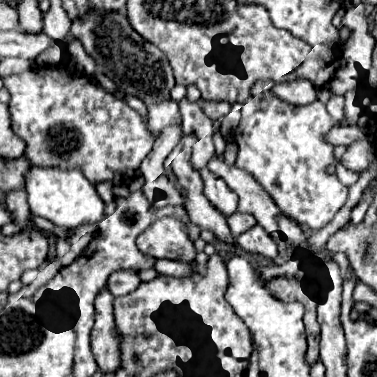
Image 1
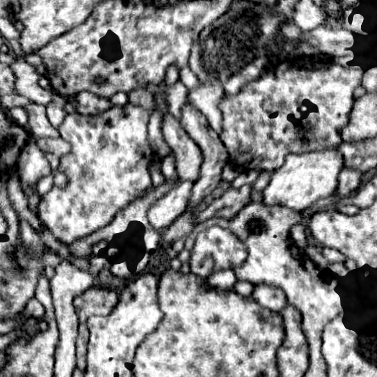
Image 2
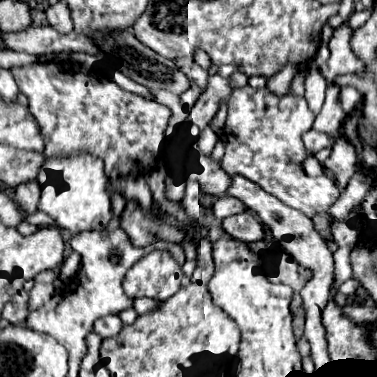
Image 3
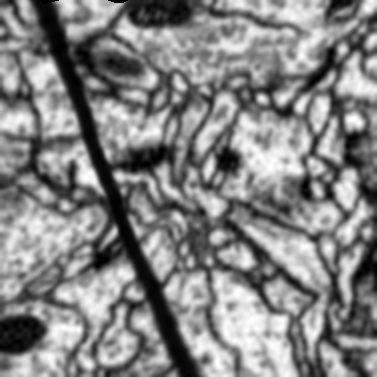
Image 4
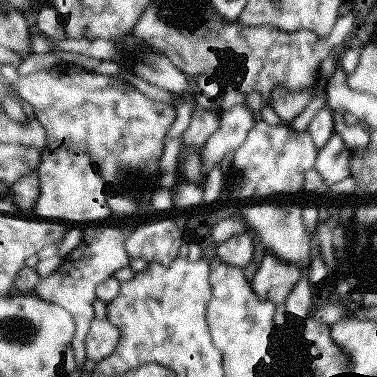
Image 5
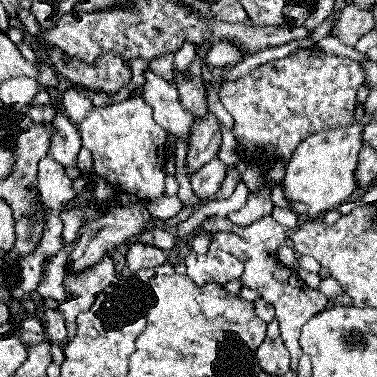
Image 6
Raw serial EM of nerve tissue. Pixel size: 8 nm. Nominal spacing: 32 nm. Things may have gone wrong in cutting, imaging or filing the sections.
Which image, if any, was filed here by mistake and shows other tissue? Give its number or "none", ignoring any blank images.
none

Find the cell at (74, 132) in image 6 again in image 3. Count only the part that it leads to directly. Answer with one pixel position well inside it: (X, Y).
(330, 120)

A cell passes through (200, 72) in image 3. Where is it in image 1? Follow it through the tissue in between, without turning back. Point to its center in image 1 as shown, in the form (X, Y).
(194, 122)

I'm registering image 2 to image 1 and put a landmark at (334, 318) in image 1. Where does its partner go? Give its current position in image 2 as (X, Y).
(62, 332)

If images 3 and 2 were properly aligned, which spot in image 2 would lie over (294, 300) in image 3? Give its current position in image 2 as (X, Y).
(85, 327)

